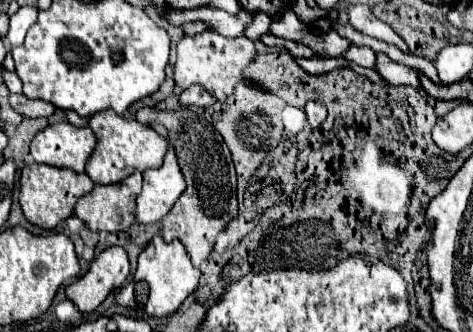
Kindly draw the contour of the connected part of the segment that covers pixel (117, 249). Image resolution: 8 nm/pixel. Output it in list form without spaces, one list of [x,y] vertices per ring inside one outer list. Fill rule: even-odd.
[[[110,246],[96,256],[88,272],[66,286],[66,296],[80,312],[96,310],[106,296],[120,288],[130,274],[130,262],[122,246]]]

